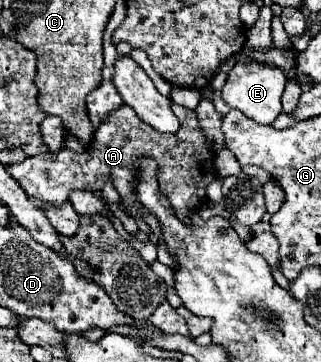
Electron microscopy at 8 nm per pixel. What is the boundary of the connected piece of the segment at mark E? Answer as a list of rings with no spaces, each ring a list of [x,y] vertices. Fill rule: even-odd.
[[[238,61],[228,73],[228,79],[220,95],[226,105],[240,109],[252,121],[258,121],[260,125],[270,125],[282,113],[280,99],[282,99],[284,87],[286,87],[286,75],[278,67],[264,65],[258,61]]]

